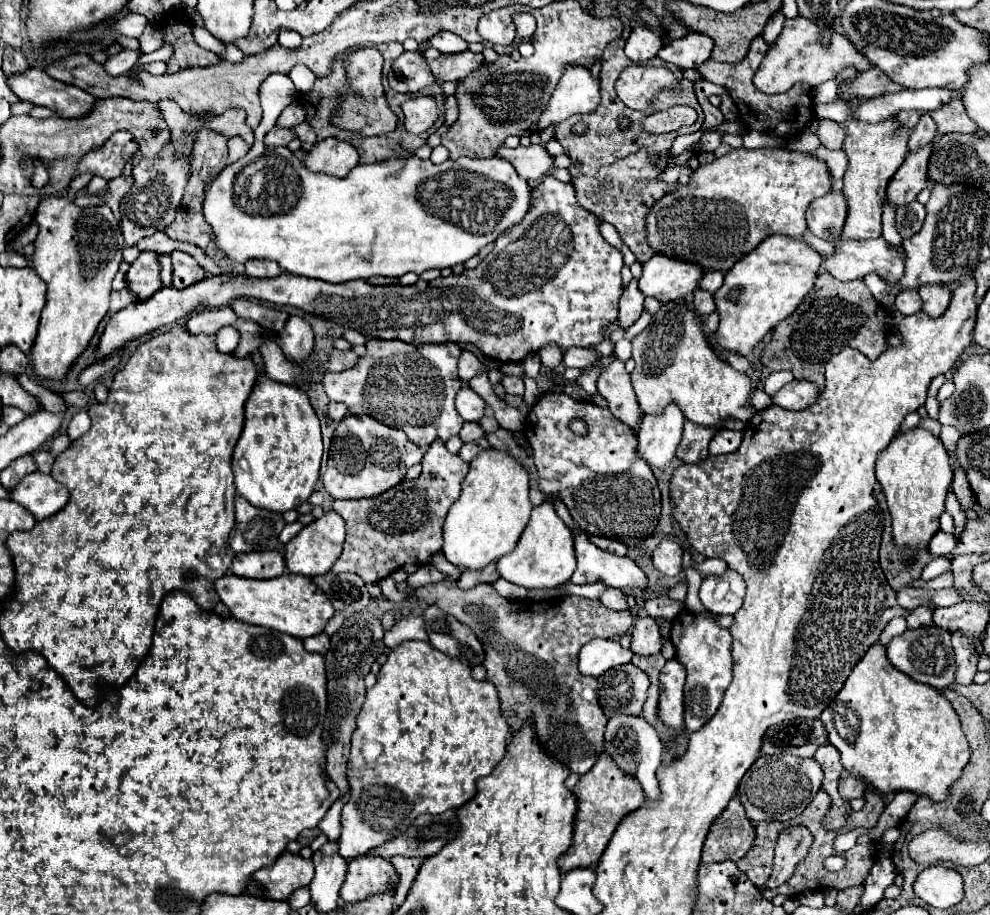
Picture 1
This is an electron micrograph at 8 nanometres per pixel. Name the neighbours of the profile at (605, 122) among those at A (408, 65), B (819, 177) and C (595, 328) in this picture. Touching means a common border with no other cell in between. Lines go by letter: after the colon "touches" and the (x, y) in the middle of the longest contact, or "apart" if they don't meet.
A: apart
B: touches (646, 221)
C: touches (581, 204)

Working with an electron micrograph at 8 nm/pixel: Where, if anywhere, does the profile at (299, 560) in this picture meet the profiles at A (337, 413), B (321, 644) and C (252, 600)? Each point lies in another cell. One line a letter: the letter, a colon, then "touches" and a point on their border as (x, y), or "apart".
A: apart
B: apart
C: touches (300, 574)

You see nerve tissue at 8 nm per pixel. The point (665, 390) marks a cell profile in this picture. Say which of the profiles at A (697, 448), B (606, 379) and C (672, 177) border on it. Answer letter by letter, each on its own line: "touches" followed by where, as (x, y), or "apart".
A: touches (703, 424)
B: touches (634, 392)
C: apart

